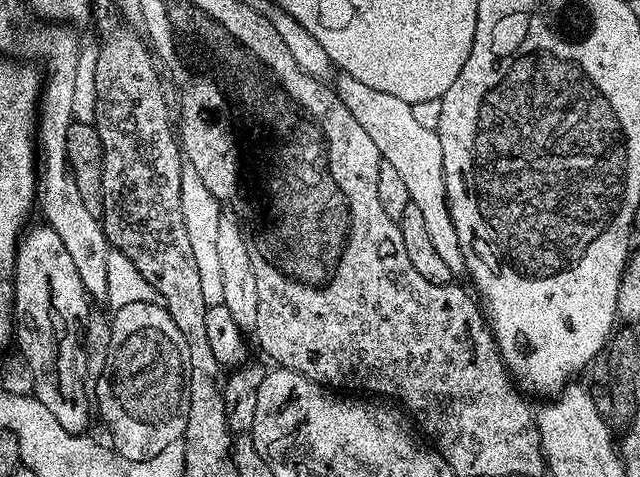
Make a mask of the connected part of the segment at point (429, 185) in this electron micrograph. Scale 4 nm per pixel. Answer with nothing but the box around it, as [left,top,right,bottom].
[333,74,464,273]

